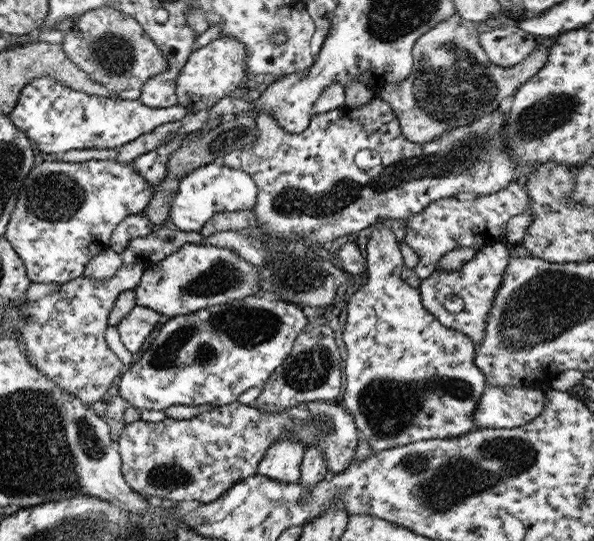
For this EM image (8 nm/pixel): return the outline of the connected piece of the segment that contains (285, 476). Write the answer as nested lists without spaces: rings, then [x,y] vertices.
[[[280,437],[258,463],[256,474],[287,483],[298,483],[305,448],[298,437]]]

